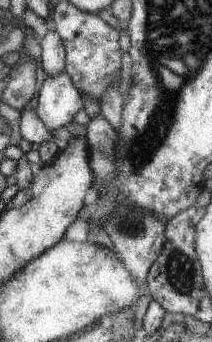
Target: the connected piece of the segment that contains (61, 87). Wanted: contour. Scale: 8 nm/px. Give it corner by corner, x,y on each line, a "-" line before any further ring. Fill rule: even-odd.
65,71
45,79
39,97
37,97
37,102
38,105
35,107
37,116
49,131
64,126
68,127
73,122
75,115
81,109
84,109
84,98
73,86
72,80
66,75

